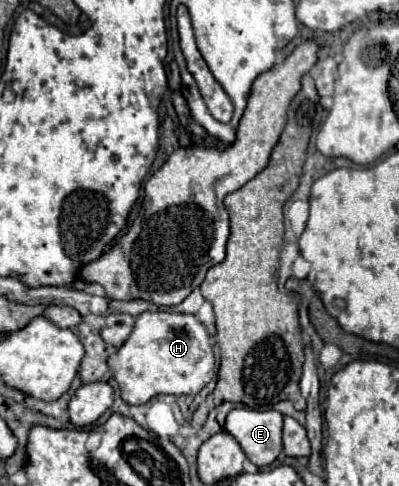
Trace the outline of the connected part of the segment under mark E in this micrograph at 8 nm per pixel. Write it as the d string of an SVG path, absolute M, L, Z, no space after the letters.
M233 409L227 415L225 431L239 441L249 461L257 467L271 465L283 449L283 415L274 409Z

